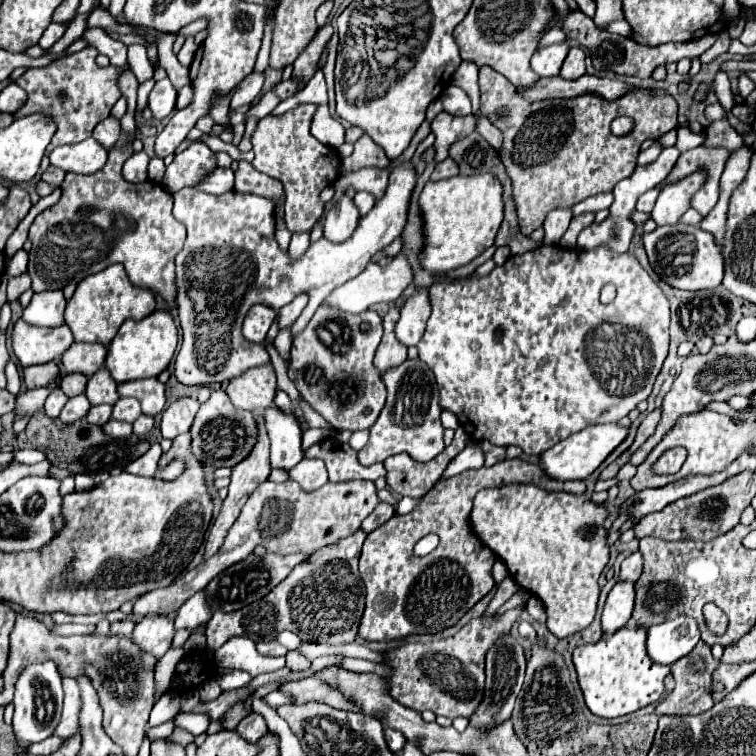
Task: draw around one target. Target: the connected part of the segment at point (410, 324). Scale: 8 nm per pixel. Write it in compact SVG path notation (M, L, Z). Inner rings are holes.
M416 290L414 296L410 296L402 306L400 320L396 322L394 334L398 342L402 342L404 346L416 346L416 342L424 334L428 316L430 316L428 290Z

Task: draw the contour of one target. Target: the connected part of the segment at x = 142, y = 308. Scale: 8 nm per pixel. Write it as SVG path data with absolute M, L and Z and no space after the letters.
M112 264L106 270L86 276L78 286L74 296L68 300L64 322L74 334L74 342L98 342L108 346L116 336L118 328L124 320L142 320L144 316L152 314L156 308L154 294L150 290L142 290L130 284L126 270L122 264Z

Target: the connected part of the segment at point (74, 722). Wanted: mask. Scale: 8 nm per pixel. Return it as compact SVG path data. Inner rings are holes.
M64 676L62 678L62 686L64 686L64 706L62 706L62 718L58 722L58 726L54 728L54 734L64 738L70 736L72 732L80 730L80 722L78 722L78 684L74 682L74 678Z

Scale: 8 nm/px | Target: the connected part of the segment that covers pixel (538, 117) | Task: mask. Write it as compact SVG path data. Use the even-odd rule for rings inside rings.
M490 66L480 68L478 84L480 96L482 96L480 112L486 114L488 120L504 136L498 156L500 156L502 164L506 166L506 172L512 180L512 196L514 196L514 204L516 204L518 226L520 226L520 232L526 236L544 224L544 218L550 210L570 208L588 196L612 192L616 182L628 178L634 172L640 144L648 138L658 138L660 134L674 130L678 124L677 102L666 90L636 88L616 100L606 100L598 94L582 94L582 96L564 98L564 100L526 102L522 96L516 94L516 87L502 74L492 70ZM618 116L628 116L634 120L634 128L630 130L630 134L624 134L624 136L612 134L610 124Z

